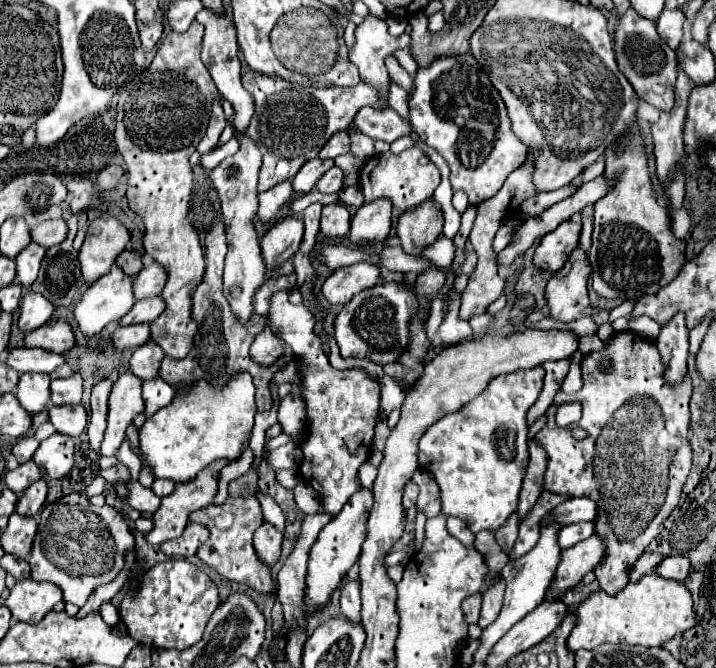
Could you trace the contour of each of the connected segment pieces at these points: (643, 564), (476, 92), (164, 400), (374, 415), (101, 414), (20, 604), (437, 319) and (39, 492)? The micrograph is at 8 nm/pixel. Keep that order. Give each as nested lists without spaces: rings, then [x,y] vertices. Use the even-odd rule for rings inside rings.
[[[645,552],[645,554],[635,562],[635,566],[631,568],[631,572],[629,572],[629,582],[635,582],[635,580],[643,578],[645,574],[655,572],[655,568],[661,564],[663,558],[665,558],[665,556],[659,556],[659,554],[647,554],[647,552]]]
[[[471,54],[443,56],[437,58],[429,68],[419,68],[415,84],[417,90],[409,100],[409,124],[427,146],[435,148],[447,160],[451,168],[453,190],[463,190],[469,196],[469,204],[473,206],[481,204],[481,200],[495,196],[505,178],[515,170],[515,166],[521,166],[527,160],[529,148],[511,132],[507,108],[499,92],[489,82],[489,76]]]
[[[161,378],[143,381],[143,398],[145,401],[144,415],[150,418],[162,407],[171,403],[175,390]]]
[[[277,292],[271,298],[271,310],[269,310],[269,326],[273,330],[273,334],[277,334],[281,340],[285,340],[297,360],[303,360],[301,366],[301,384],[303,384],[303,400],[307,404],[307,430],[309,436],[305,438],[305,442],[301,444],[303,448],[303,462],[301,462],[301,474],[305,476],[305,480],[315,488],[315,492],[321,498],[323,504],[323,512],[327,512],[331,518],[335,514],[341,512],[341,508],[345,506],[345,502],[357,492],[361,490],[361,482],[357,478],[361,464],[369,458],[369,450],[371,450],[371,442],[375,436],[375,424],[379,418],[379,382],[373,380],[365,370],[335,370],[329,364],[329,358],[325,356],[319,338],[313,334],[313,314],[309,312],[309,308],[305,304],[291,304],[287,292]]]
[[[105,378],[97,382],[91,392],[91,418],[89,418],[87,434],[89,434],[90,448],[97,453],[103,440],[105,424],[107,424],[107,400],[109,400],[111,388],[113,388],[113,380]]]
[[[25,578],[13,586],[5,604],[9,606],[13,620],[35,624],[43,620],[57,602],[61,602],[61,590],[55,584]]]
[[[439,296],[439,298],[435,298],[433,300],[433,306],[431,306],[431,316],[429,316],[429,320],[427,320],[427,338],[429,338],[429,342],[433,344],[433,340],[435,340],[435,336],[437,336],[437,328],[441,326],[441,322],[443,322],[443,298]]]
[[[41,478],[21,494],[15,512],[21,516],[35,516],[43,508],[45,498],[47,498],[47,482]]]

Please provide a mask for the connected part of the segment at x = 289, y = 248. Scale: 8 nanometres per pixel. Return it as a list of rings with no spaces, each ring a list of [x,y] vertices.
[[[285,218],[277,222],[261,240],[261,256],[267,270],[279,270],[285,260],[293,258],[303,240],[303,220]]]

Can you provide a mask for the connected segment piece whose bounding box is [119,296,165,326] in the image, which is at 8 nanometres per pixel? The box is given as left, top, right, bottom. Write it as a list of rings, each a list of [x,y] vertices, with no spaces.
[[[161,296],[157,298],[147,298],[147,300],[137,300],[131,308],[131,312],[127,312],[127,316],[123,316],[123,320],[119,320],[121,326],[129,326],[129,324],[141,324],[147,322],[151,324],[153,320],[157,320],[157,316],[165,310],[165,302]]]

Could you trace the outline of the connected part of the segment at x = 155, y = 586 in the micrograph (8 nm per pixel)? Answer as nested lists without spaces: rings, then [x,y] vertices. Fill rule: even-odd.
[[[179,558],[149,568],[141,576],[141,588],[135,596],[123,598],[119,616],[137,644],[147,648],[185,650],[203,638],[203,630],[219,604],[221,600],[215,582],[195,564]]]

